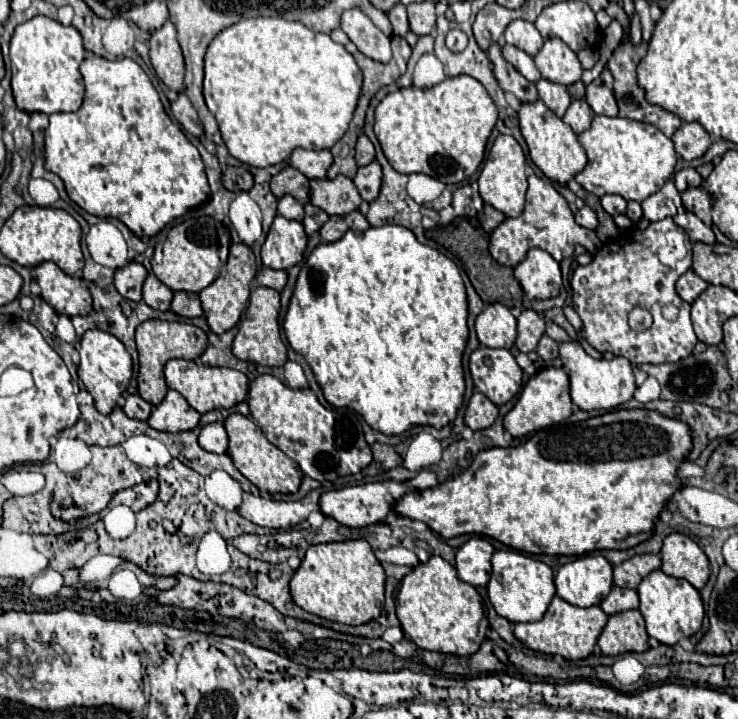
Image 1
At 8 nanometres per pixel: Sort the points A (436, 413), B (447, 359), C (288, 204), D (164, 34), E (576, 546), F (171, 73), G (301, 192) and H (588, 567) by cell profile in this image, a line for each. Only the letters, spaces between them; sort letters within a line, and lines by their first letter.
A B
C
D F
E
G
H

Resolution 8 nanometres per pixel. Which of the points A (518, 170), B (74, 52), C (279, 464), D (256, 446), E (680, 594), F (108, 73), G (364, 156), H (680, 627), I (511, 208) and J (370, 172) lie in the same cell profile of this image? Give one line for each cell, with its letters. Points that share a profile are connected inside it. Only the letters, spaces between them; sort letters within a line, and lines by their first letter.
A I
B
C D
E H
F
G
J

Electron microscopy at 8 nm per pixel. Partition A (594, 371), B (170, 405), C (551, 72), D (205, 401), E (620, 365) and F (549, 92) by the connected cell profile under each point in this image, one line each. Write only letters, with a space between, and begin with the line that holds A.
A E
B
C
D
F

